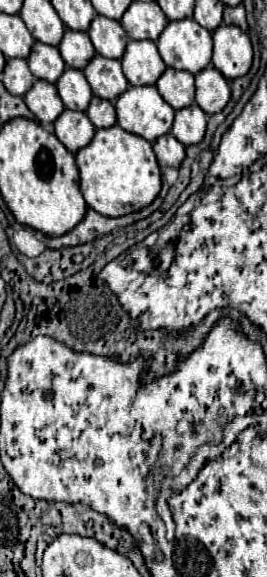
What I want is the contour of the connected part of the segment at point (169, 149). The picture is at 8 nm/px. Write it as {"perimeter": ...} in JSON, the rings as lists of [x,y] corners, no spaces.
{"perimeter":[[[163,134],[163,138],[157,138],[153,142],[153,150],[155,150],[159,166],[179,168],[185,158],[185,146],[173,134]]]}

